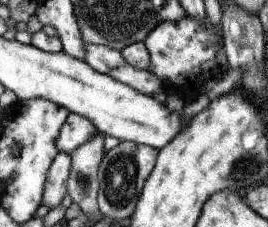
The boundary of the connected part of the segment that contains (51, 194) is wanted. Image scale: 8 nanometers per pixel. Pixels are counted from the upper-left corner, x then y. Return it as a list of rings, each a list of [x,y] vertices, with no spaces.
[[[58,152],[52,159],[43,184],[40,205],[44,204],[46,208],[52,209],[60,204],[67,191],[66,183],[70,163],[68,153]]]

